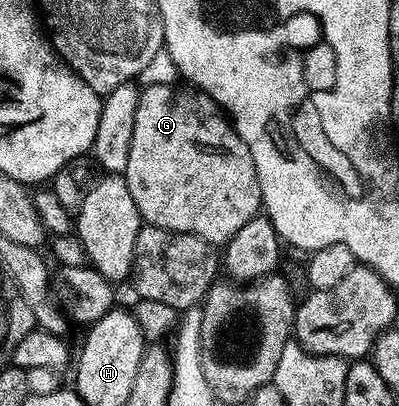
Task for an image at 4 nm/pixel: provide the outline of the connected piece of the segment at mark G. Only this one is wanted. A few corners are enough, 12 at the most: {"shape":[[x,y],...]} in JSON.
{"shape":[[191,84],[140,90],[122,177],[147,225],[228,243],[250,148]]}

